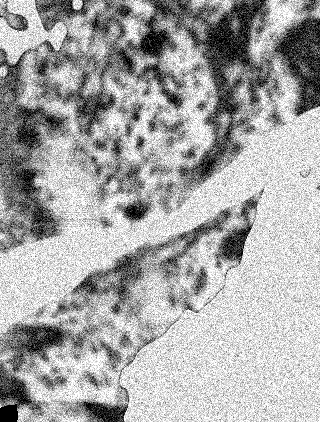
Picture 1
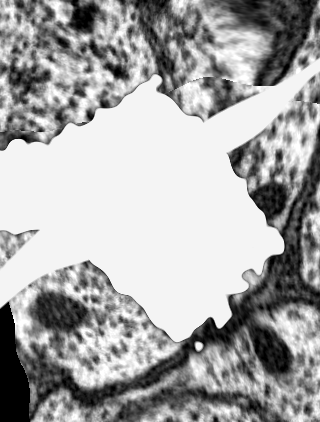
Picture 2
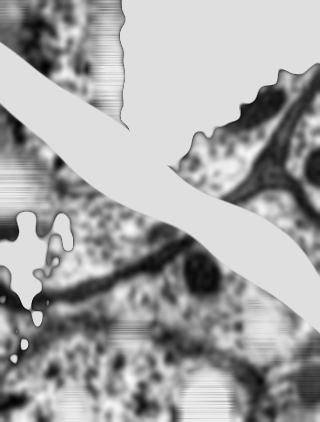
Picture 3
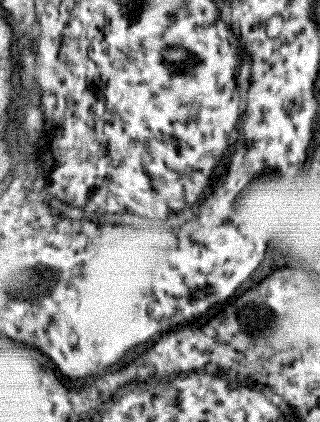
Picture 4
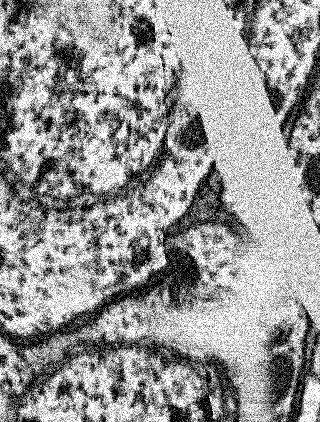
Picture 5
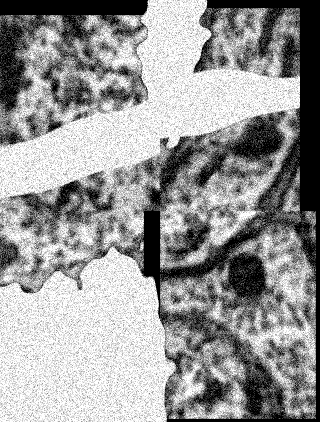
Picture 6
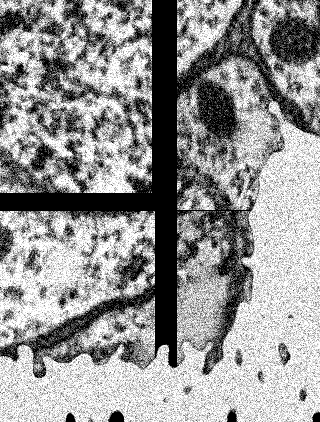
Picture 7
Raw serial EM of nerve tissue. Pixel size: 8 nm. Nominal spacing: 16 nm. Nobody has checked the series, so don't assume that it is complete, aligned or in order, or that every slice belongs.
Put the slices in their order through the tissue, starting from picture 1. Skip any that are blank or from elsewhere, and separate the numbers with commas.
1, 2, 3, 4, 5, 6, 7

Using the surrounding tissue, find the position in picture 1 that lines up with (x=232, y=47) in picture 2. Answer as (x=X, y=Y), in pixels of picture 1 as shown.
(x=286, y=95)

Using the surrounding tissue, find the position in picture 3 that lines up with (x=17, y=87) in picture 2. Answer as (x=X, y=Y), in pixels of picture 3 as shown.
(x=92, y=7)

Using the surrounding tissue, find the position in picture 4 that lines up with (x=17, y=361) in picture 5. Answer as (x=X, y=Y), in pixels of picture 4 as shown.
(x=67, y=409)

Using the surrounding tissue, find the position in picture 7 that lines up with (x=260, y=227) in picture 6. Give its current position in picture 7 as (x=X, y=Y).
(x=221, y=56)

